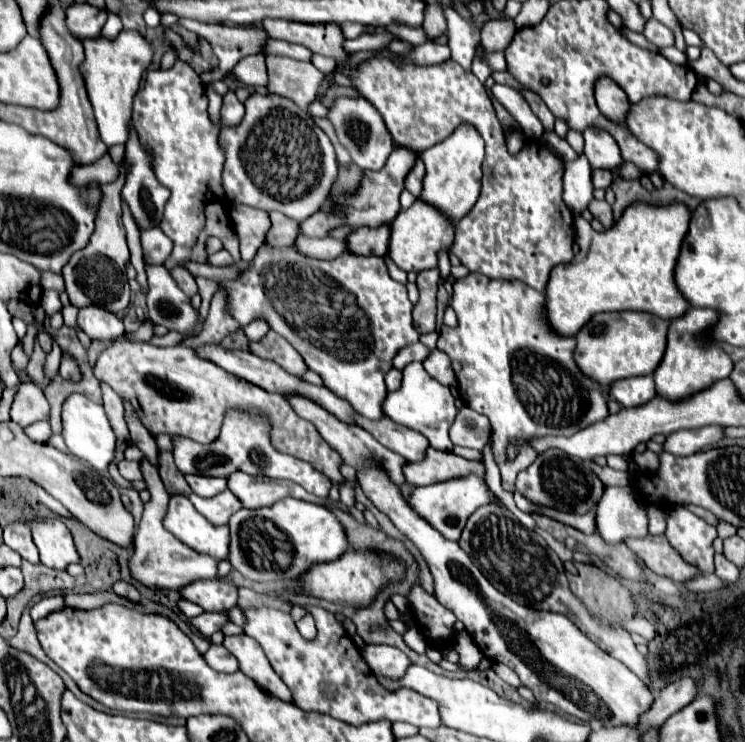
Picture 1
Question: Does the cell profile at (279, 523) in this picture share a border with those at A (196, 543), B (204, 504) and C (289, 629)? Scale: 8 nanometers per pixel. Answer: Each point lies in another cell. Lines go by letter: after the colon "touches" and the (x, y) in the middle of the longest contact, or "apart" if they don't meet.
A: touches (229, 540)
B: touches (232, 515)
C: apart

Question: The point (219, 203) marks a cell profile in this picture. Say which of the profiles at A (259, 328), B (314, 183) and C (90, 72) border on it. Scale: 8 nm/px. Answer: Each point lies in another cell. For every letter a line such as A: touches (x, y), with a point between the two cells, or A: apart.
A: apart
B: touches (222, 167)
C: touches (135, 94)

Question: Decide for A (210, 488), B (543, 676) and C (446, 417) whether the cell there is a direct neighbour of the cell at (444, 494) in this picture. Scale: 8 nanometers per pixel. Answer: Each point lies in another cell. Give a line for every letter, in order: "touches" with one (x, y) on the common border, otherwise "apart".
A: apart
B: touches (428, 522)
C: apart

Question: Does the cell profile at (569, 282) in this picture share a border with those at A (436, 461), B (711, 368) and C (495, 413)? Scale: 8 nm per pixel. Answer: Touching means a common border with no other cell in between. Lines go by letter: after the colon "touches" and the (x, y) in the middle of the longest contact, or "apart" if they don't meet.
A: apart
B: touches (681, 315)
C: touches (548, 324)

